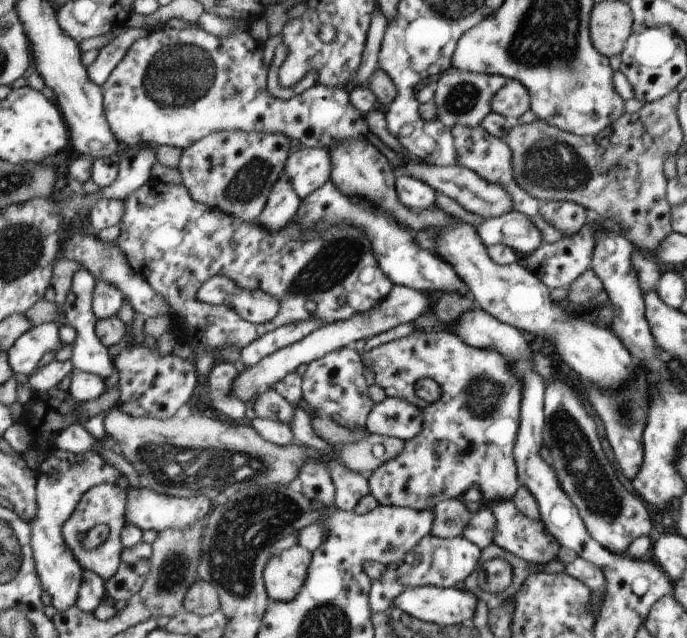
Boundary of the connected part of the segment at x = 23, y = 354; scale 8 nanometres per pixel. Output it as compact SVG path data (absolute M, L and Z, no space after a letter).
M47 322L33 326L9 350L11 368L15 375L30 377L39 368L41 360L52 357L65 346L61 342L59 323Z

